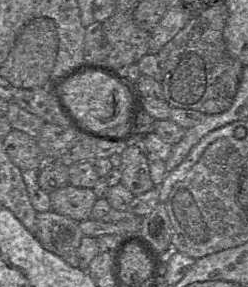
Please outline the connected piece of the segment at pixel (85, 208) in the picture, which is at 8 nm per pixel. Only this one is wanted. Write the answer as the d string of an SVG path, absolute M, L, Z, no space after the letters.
M71 184L50 192L49 198L52 210L77 222L91 218L93 205L98 199L92 189Z

